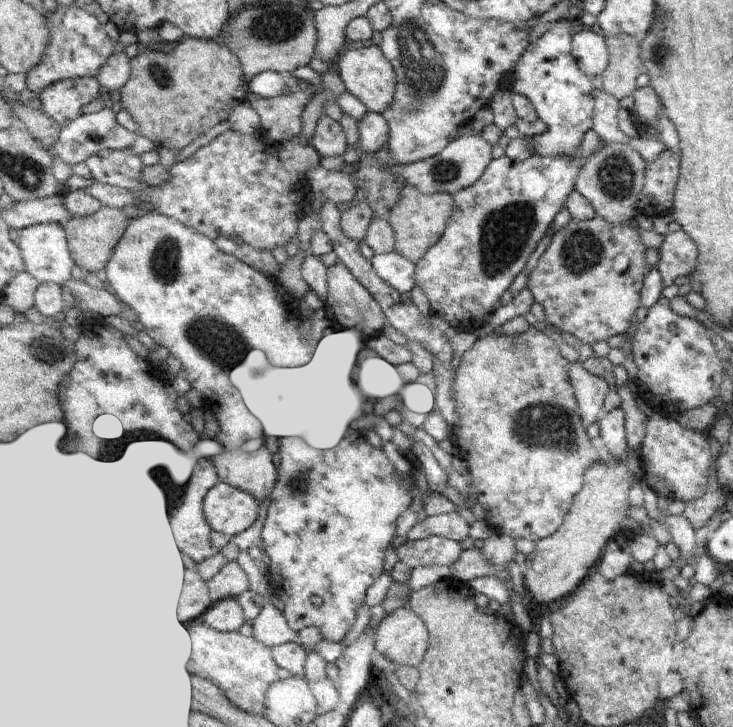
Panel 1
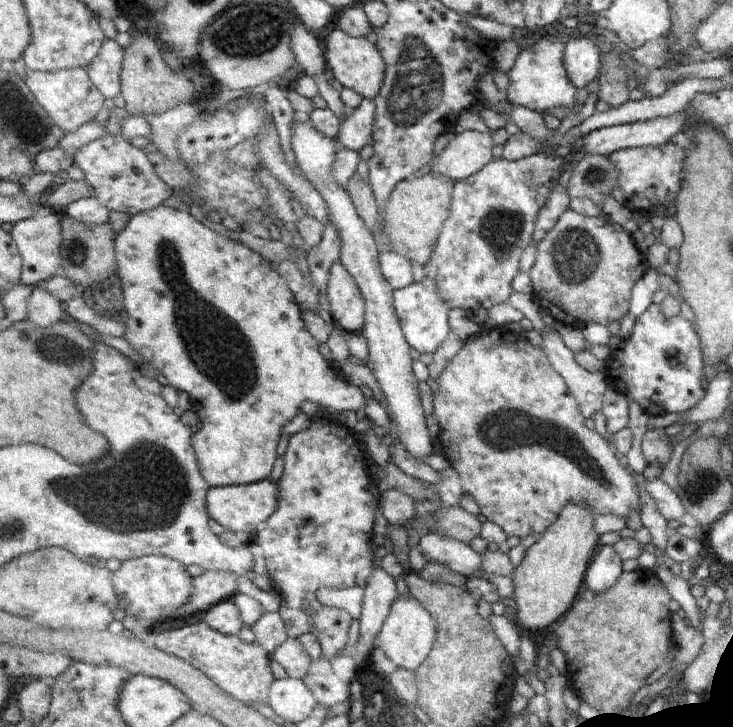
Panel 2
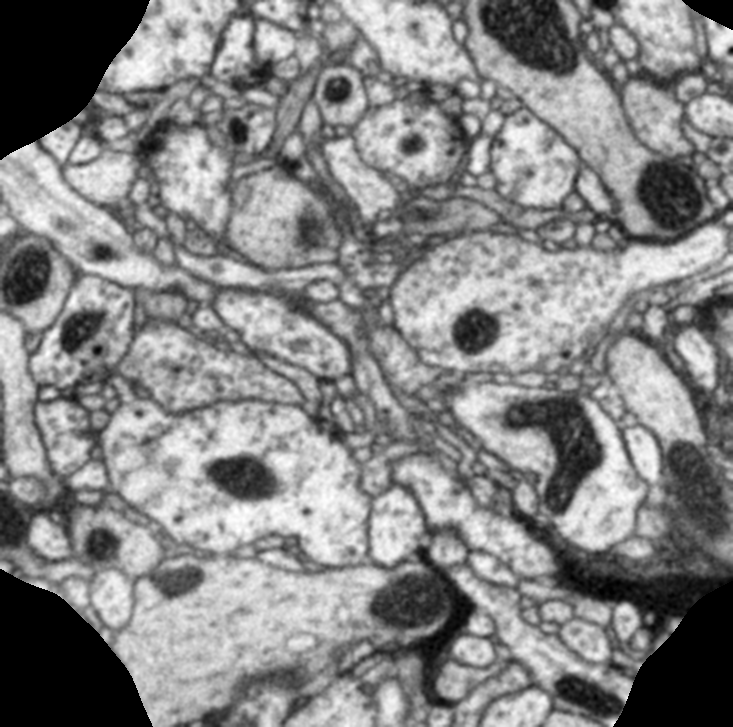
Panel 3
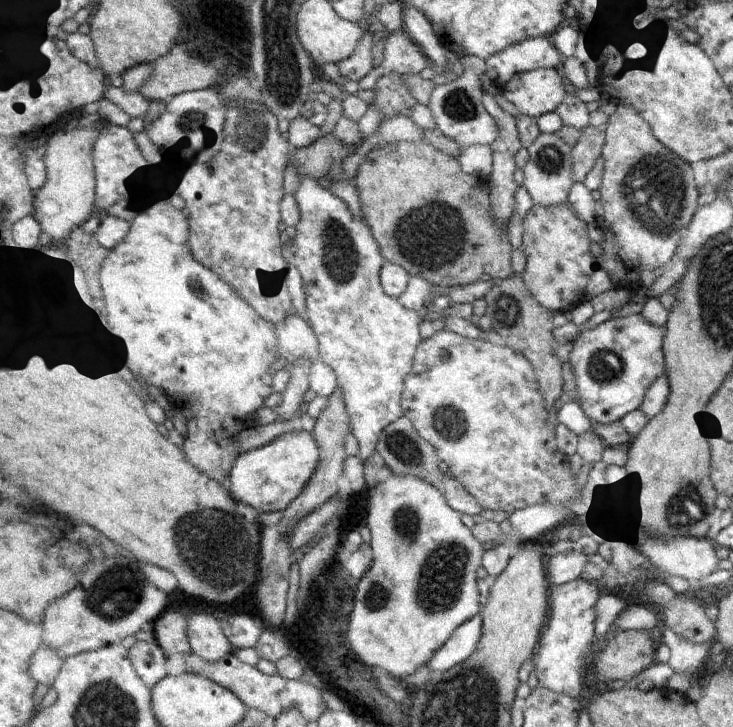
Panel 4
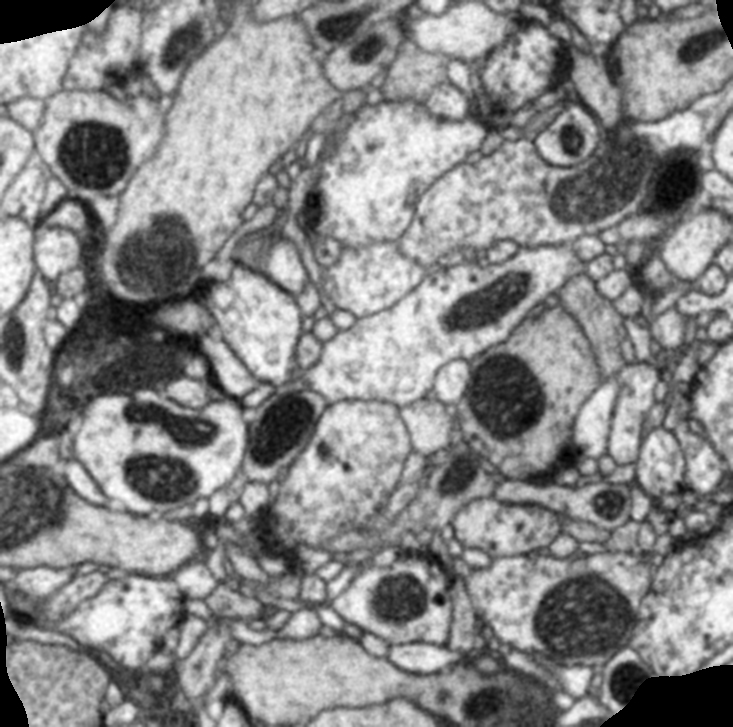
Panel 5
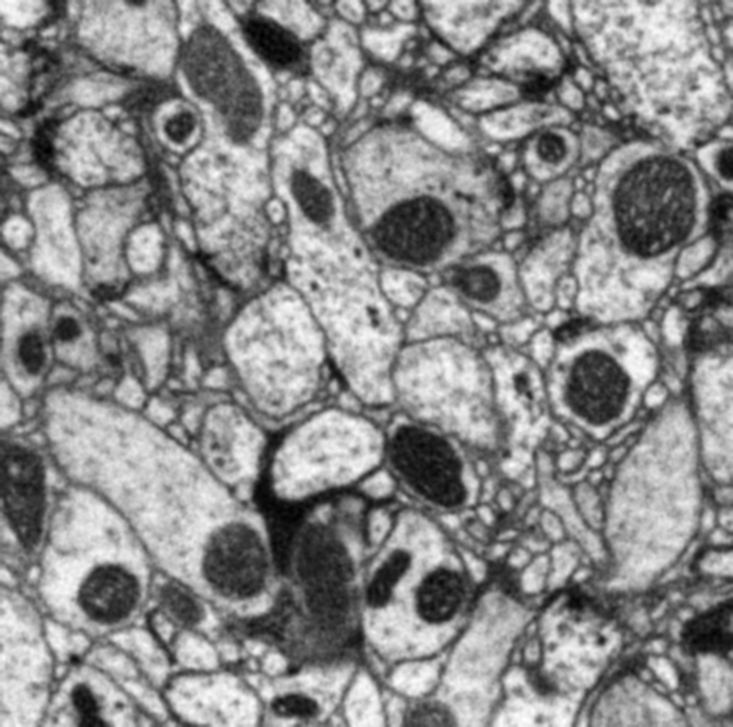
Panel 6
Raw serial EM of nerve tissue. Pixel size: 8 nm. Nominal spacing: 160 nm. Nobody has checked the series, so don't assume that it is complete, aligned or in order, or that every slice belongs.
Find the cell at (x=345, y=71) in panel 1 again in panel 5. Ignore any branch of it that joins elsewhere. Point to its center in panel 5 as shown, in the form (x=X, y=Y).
(x=689, y=248)

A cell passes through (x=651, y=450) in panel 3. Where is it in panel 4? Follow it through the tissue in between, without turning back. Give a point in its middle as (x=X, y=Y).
(x=462, y=646)

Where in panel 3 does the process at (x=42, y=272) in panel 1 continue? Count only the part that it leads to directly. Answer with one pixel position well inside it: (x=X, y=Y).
(x=52, y=541)

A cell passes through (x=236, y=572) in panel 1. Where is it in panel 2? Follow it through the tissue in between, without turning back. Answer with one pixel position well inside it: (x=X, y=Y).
(x=212, y=588)

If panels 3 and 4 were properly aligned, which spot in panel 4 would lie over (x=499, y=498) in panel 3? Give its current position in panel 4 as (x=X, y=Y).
(x=348, y=551)

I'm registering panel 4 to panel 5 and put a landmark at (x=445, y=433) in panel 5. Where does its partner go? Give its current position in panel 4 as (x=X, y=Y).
(x=449, y=299)

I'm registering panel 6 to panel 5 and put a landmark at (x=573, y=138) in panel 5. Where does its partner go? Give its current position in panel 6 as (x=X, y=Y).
(x=183, y=119)

